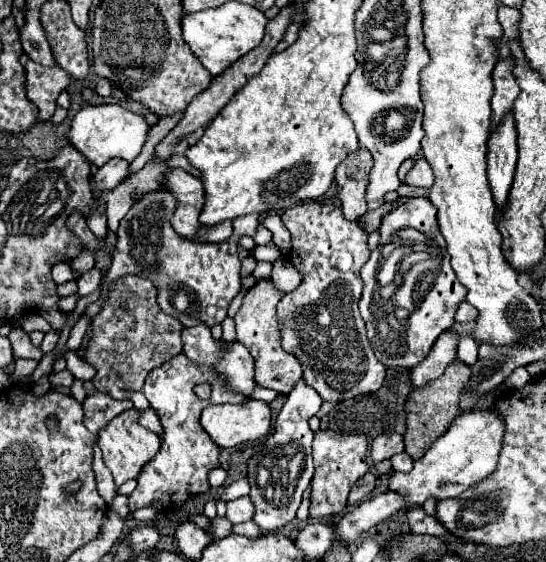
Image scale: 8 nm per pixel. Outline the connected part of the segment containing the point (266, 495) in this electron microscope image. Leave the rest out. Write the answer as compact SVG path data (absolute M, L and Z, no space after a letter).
M299 382L287 394L287 402L277 416L275 432L268 438L265 450L249 458L247 480L251 484L249 498L255 504L253 522L265 532L283 528L295 518L303 492L307 490L313 478L313 456L311 456L313 432L307 426L307 422L311 416L319 412L321 402L323 402L321 396L313 388L309 388L305 382Z

